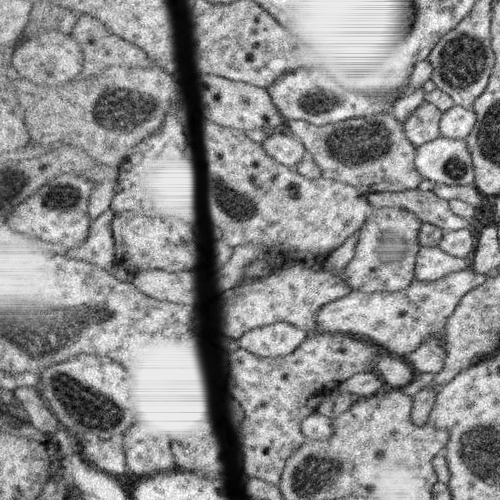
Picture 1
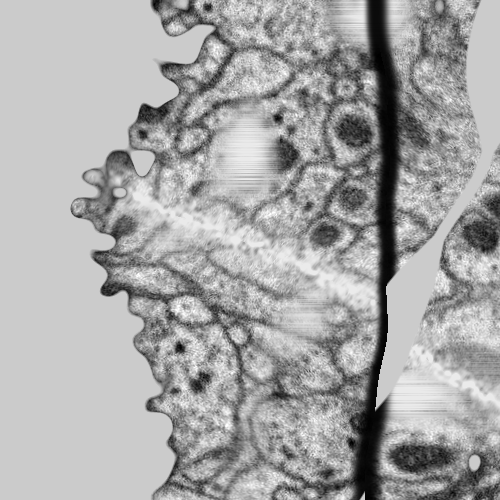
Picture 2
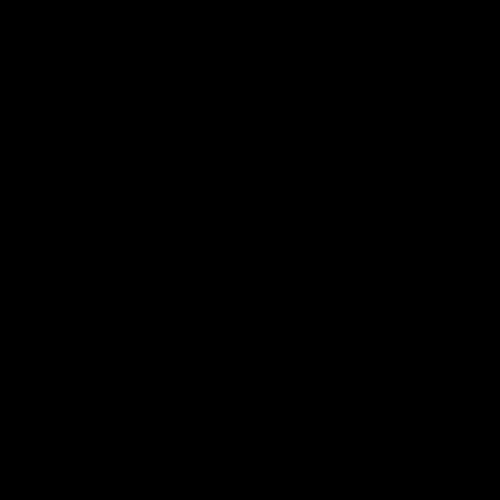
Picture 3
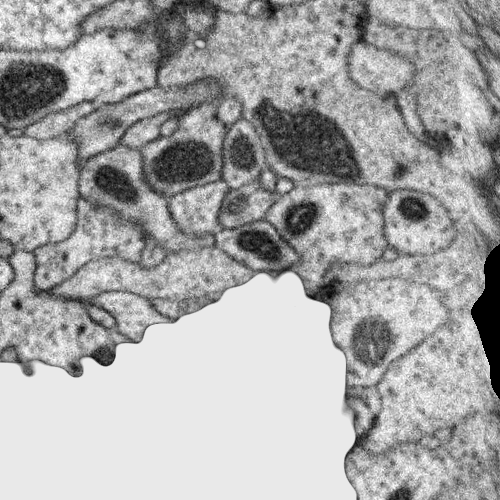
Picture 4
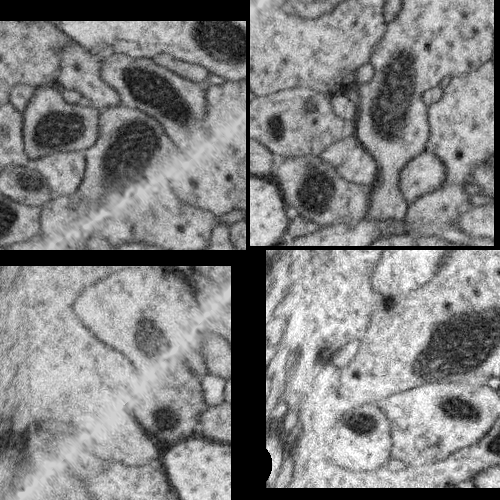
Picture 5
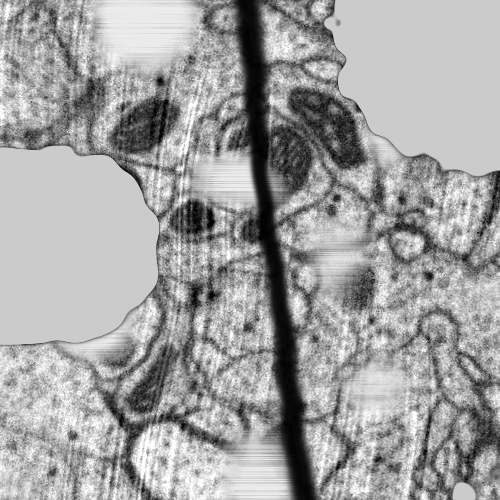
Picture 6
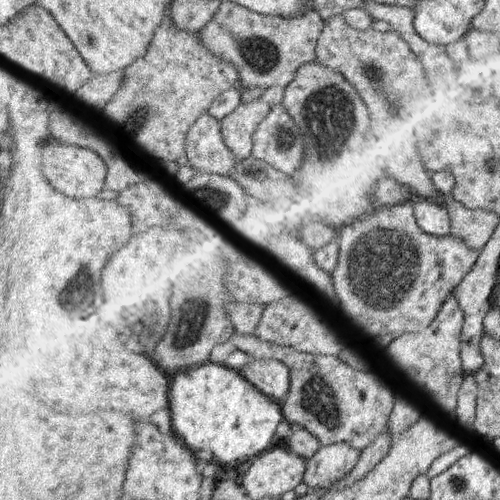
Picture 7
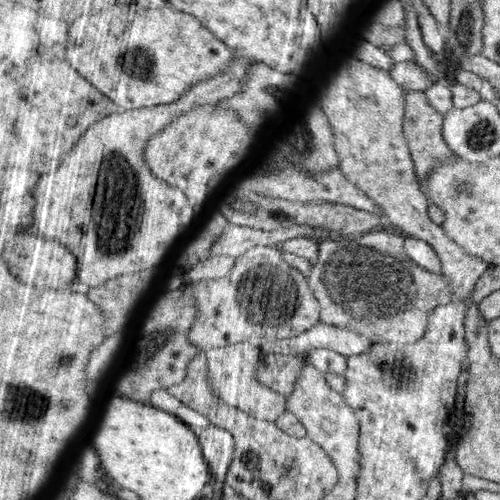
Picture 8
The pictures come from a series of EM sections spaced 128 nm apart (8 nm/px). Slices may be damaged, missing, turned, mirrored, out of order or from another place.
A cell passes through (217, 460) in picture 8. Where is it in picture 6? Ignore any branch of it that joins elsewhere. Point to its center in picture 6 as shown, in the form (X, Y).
(212, 419)

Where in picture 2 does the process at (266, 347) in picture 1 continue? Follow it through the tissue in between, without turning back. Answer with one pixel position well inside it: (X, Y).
(189, 310)

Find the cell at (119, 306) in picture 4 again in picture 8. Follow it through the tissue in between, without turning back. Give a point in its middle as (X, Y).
(258, 299)

